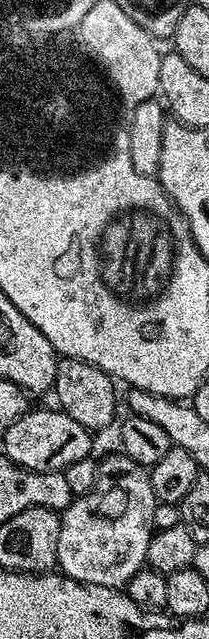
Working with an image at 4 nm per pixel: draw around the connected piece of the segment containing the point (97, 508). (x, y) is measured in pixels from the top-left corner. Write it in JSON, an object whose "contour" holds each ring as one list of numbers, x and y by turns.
{"contour":[[116,452,111,454,107,459,100,461,97,466,97,477,95,484,90,490,90,493,80,494,72,497,71,503,62,510,61,517,59,520,59,535,57,536,57,566,62,574,66,578,72,578,78,582,84,582,87,586,104,586,110,590,116,588,126,587,127,582,130,578,138,573,139,570,144,569,146,558,146,548,149,546,150,538,153,533,153,527,151,523,151,517,153,516,153,510,156,505,155,493,151,488,151,479,148,471,144,467,139,466,133,461,133,459,127,457,122,452]]}

